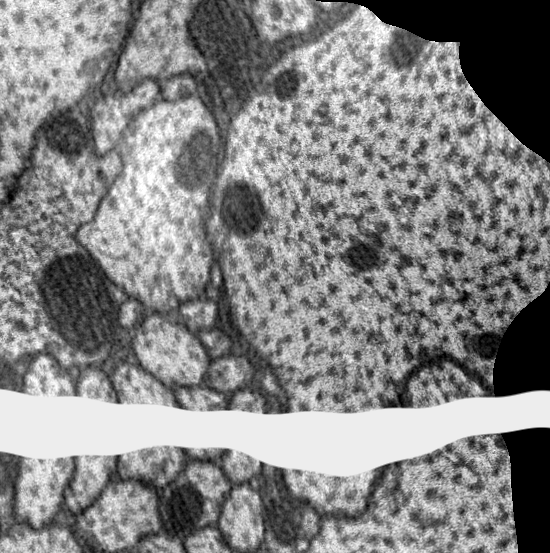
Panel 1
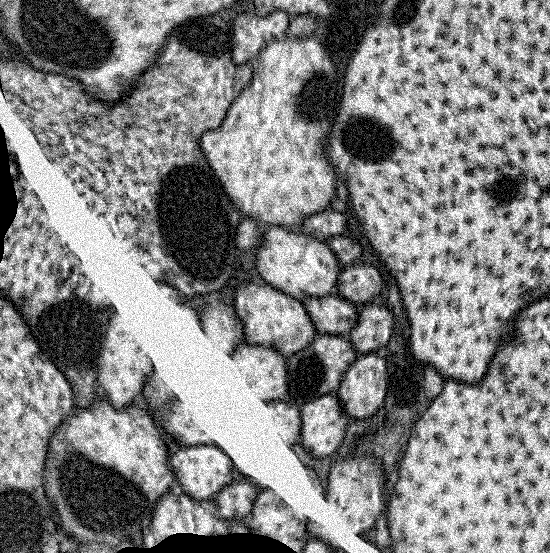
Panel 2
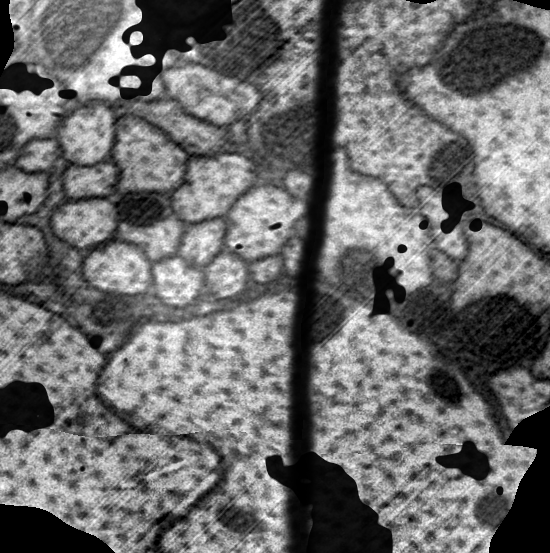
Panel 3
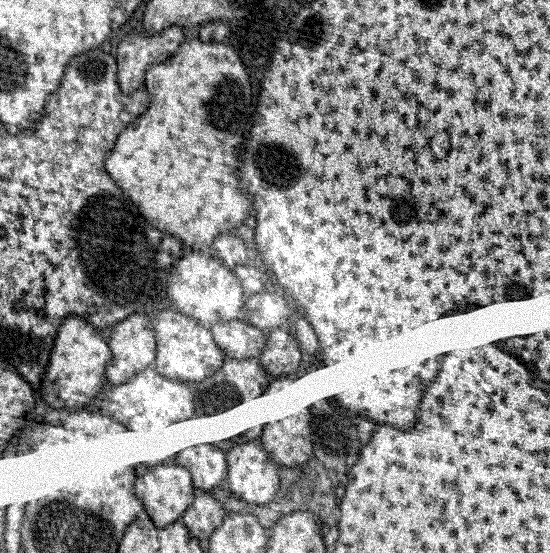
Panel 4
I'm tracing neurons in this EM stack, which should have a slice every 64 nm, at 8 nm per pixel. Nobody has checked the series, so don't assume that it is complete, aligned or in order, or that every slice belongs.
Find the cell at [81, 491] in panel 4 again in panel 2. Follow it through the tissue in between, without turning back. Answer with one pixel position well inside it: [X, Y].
[108, 465]

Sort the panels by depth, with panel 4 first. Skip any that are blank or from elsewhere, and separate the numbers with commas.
4, 1, 2, 3

